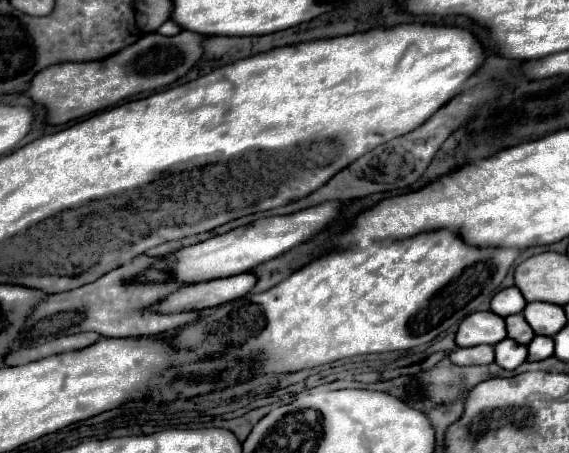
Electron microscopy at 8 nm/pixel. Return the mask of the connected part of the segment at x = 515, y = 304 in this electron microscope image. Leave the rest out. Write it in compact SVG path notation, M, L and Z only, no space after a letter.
M511 286L511 288L505 288L501 292L497 292L491 300L491 312L507 318L513 314L519 314L523 312L523 308L527 306L527 300L523 298L523 294L519 292L519 288Z

